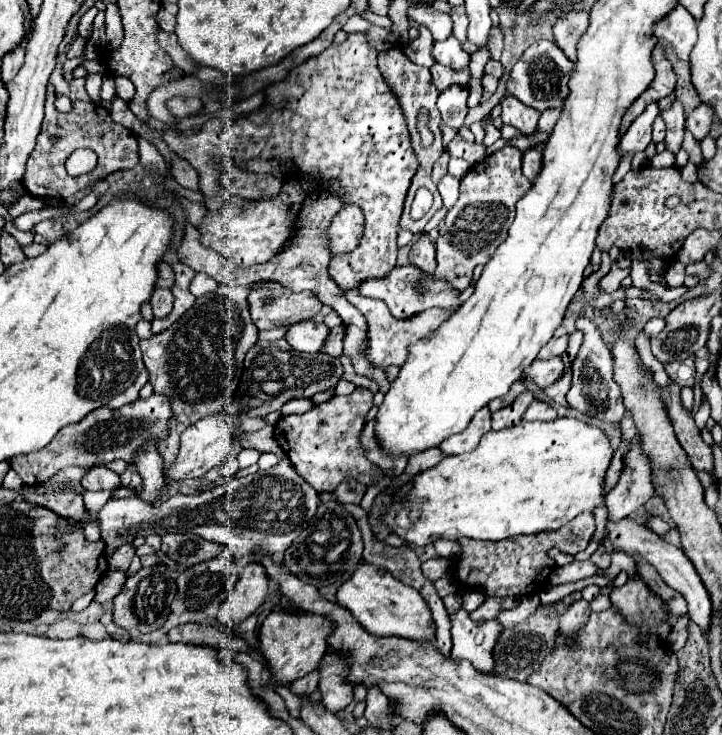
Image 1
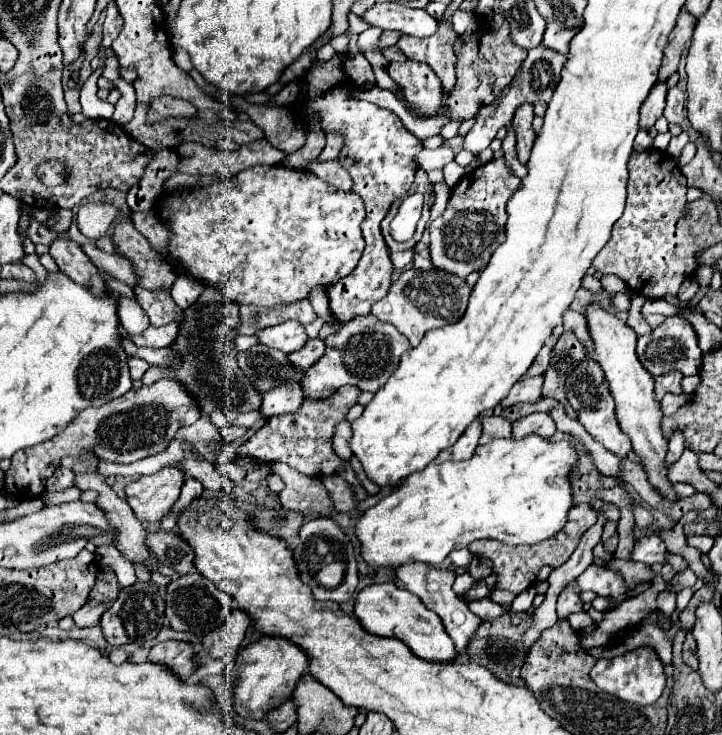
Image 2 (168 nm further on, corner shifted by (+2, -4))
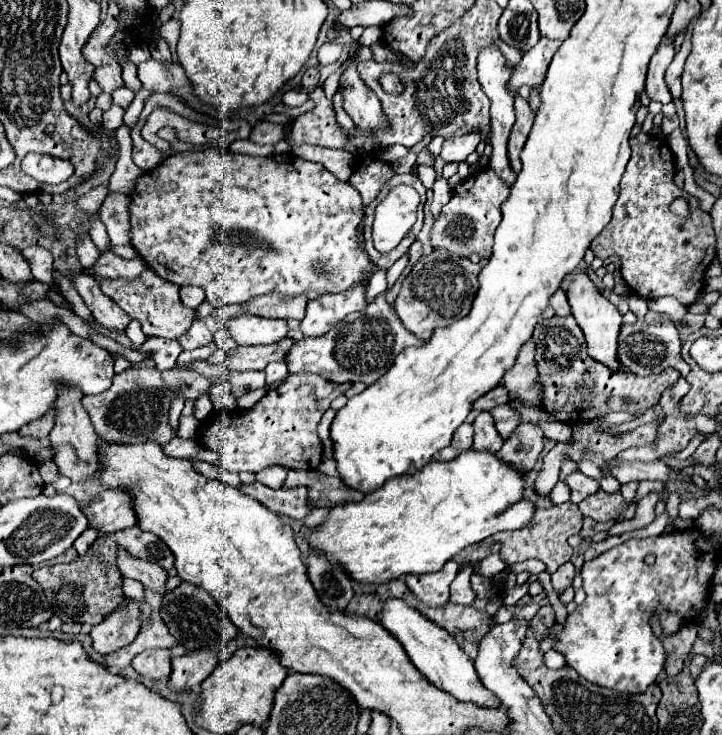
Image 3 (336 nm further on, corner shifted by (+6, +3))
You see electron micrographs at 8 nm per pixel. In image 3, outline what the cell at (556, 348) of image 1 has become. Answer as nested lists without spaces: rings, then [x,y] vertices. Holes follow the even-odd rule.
[[[533,341],[525,343],[521,349],[521,355],[517,357],[517,363],[505,373],[503,385],[509,389],[511,395],[517,395],[525,405],[537,407],[537,411],[543,411],[541,407],[541,391],[537,391],[537,367],[535,367],[535,347]]]

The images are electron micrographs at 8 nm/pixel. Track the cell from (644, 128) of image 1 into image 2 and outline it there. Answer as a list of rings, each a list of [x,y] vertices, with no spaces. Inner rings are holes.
[[[657,82],[647,98],[647,102],[641,108],[641,128],[649,128],[655,124],[657,118],[663,116],[663,108],[665,108],[665,94],[667,94],[667,82]]]

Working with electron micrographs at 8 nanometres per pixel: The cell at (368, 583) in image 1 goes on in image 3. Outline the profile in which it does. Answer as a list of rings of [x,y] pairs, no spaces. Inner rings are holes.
[[[389,597],[383,603],[383,609],[379,611],[379,623],[401,641],[401,645],[407,651],[413,665],[433,685],[437,683],[439,689],[451,693],[459,701],[471,701],[471,703],[481,705],[481,707],[499,707],[501,705],[501,701],[483,687],[483,683],[479,681],[479,675],[473,667],[473,661],[461,651],[461,647],[457,645],[453,635],[449,635],[449,631],[445,631],[437,623],[433,623],[431,619],[425,619],[421,615],[421,611],[411,607],[407,601],[397,599],[397,597]]]

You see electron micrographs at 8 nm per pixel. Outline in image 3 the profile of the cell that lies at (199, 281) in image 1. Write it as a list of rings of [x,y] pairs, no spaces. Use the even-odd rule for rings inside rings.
[[[181,287],[179,295],[181,295],[183,305],[187,305],[191,309],[199,307],[205,301],[205,291],[201,291],[201,287]]]

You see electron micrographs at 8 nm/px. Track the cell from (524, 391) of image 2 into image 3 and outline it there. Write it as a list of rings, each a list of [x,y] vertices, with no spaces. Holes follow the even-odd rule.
[[[497,385],[489,393],[485,393],[481,399],[477,399],[475,405],[473,405],[473,409],[477,409],[477,411],[489,411],[489,409],[493,409],[497,405],[503,405],[503,403],[509,403],[509,391],[505,389],[505,385]]]

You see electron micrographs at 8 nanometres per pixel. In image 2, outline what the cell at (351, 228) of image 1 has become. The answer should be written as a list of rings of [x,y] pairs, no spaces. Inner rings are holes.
[[[251,166],[235,178],[213,182],[199,188],[163,190],[153,204],[155,214],[169,226],[169,256],[175,270],[187,272],[205,286],[215,286],[223,296],[237,304],[277,306],[303,300],[313,288],[329,290],[337,280],[349,276],[365,248],[361,222],[365,206],[355,192],[343,192],[309,170],[293,170],[285,166]]]

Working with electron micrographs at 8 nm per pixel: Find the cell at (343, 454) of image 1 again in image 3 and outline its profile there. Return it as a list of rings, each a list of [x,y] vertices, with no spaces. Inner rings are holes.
[[[289,375],[281,385],[271,389],[253,409],[245,411],[243,415],[235,417],[231,425],[219,427],[219,419],[213,421],[213,413],[209,419],[203,421],[199,429],[199,441],[207,447],[219,453],[220,459],[213,463],[225,471],[239,473],[239,471],[251,471],[257,473],[269,465],[283,465],[287,469],[303,469],[303,471],[313,471],[319,467],[321,457],[323,457],[323,445],[317,433],[317,425],[323,417],[323,413],[331,407],[331,401],[343,395],[351,383],[329,383],[327,379],[321,379],[319,375]]]

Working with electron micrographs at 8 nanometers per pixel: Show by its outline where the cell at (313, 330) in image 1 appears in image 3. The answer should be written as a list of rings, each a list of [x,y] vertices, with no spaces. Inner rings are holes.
[[[239,315],[227,321],[227,329],[237,345],[269,345],[287,337],[287,321]]]

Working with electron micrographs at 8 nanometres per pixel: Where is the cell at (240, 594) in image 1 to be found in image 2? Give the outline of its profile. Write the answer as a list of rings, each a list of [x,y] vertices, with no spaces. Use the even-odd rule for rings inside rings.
[[[233,610],[231,618],[221,626],[217,632],[207,634],[201,642],[201,648],[195,654],[195,664],[197,668],[203,668],[209,660],[227,660],[235,662],[237,650],[243,642],[245,630],[249,628],[251,620],[245,612]]]

